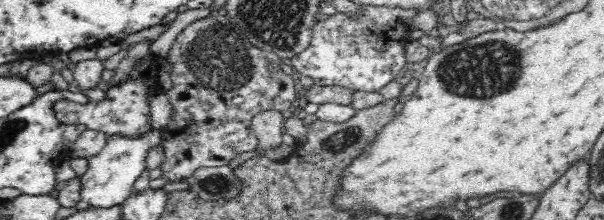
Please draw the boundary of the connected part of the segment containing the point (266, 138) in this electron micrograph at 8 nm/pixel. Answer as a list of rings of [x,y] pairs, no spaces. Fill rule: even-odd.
[[[263,110],[252,117],[252,128],[258,137],[258,147],[255,150],[276,148],[282,144],[284,120],[282,111]]]

